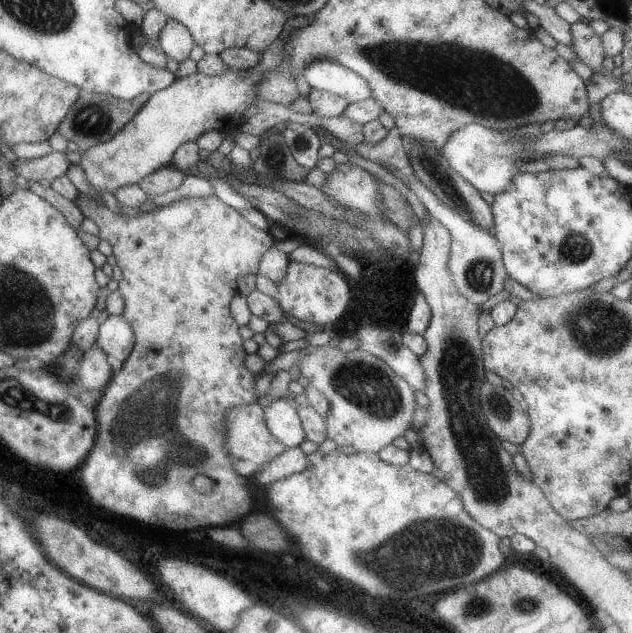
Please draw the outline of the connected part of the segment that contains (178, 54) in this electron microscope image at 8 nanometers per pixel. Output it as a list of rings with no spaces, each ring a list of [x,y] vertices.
[[[171,19],[163,29],[160,42],[170,57],[182,63],[191,56],[196,40],[193,31],[185,23]]]

